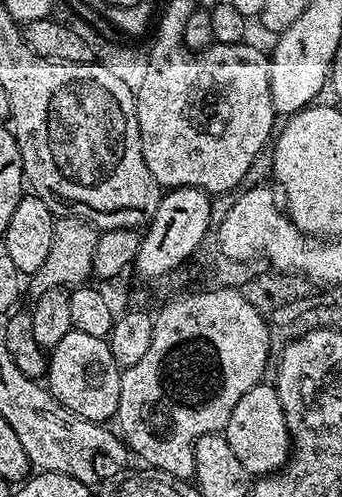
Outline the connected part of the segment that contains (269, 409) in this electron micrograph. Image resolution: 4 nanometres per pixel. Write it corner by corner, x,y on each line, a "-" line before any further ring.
263,380
248,392
244,392
244,396
240,396
239,403
232,410
232,416
228,416
228,424
224,431
224,437
228,444
232,444
236,458
252,476
265,476
281,470
292,453
292,439
286,423
286,412
277,389
268,383
269,381

